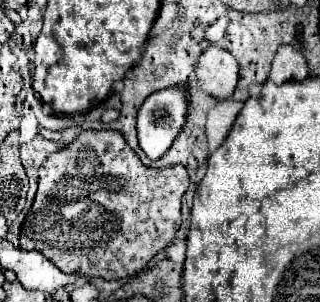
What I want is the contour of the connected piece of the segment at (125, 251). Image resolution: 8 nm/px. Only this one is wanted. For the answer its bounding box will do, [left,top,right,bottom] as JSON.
[20,130,188,280]

